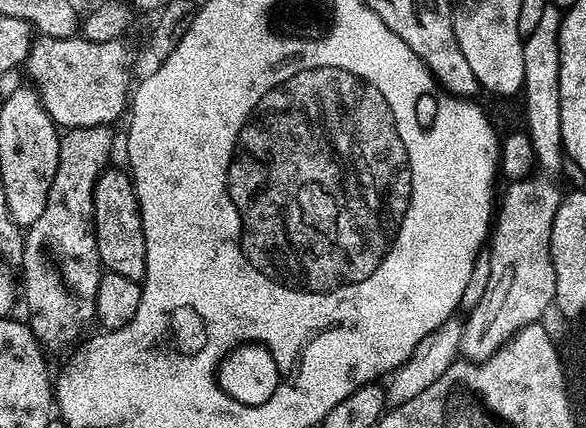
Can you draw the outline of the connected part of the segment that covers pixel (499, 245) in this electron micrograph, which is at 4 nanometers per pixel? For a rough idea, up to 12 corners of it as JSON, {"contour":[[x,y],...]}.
{"contour":[[545,175],[500,196],[461,355],[483,363],[555,299]]}

